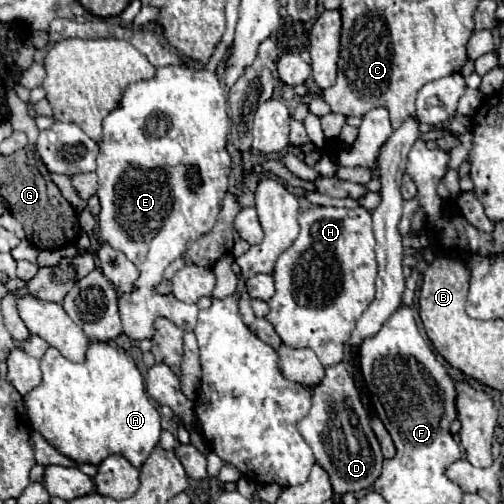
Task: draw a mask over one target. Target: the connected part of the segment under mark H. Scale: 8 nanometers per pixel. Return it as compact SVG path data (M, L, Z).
M316 206L304 210L298 222L300 222L298 238L276 260L276 268L274 268L276 294L268 300L270 312L266 314L266 320L274 326L276 334L282 338L286 346L290 348L310 346L324 366L334 366L340 362L344 342L346 338L350 338L358 318L374 300L374 282L376 282L378 264L374 256L376 242L372 234L372 218L370 212L362 206L356 210Z

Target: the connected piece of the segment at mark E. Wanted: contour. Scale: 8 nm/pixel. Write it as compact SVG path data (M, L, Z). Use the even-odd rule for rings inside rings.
M210 60L206 68L188 66L164 66L156 68L156 76L128 84L118 108L104 118L104 138L100 142L98 168L100 178L100 242L108 242L112 248L122 250L140 270L136 290L120 296L122 332L132 340L144 340L154 336L152 322L160 316L172 320L186 332L196 328L198 306L176 300L172 294L158 296L154 286L162 282L166 266L186 252L190 240L210 232L218 212L222 208L224 194L228 192L230 154L226 152L226 136L230 130L230 118L226 114L226 96L216 76L216 60Z

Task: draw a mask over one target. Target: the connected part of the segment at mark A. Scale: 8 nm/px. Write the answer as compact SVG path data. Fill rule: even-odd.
M88 340L84 362L70 362L56 348L48 348L40 368L44 376L40 386L24 396L36 432L78 464L98 466L110 454L126 456L136 468L144 464L160 440L160 414L144 390L140 370L120 346Z

